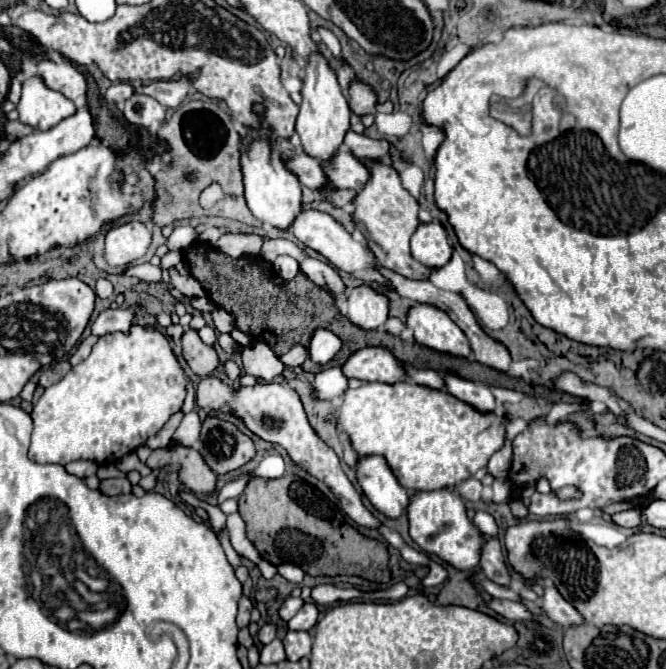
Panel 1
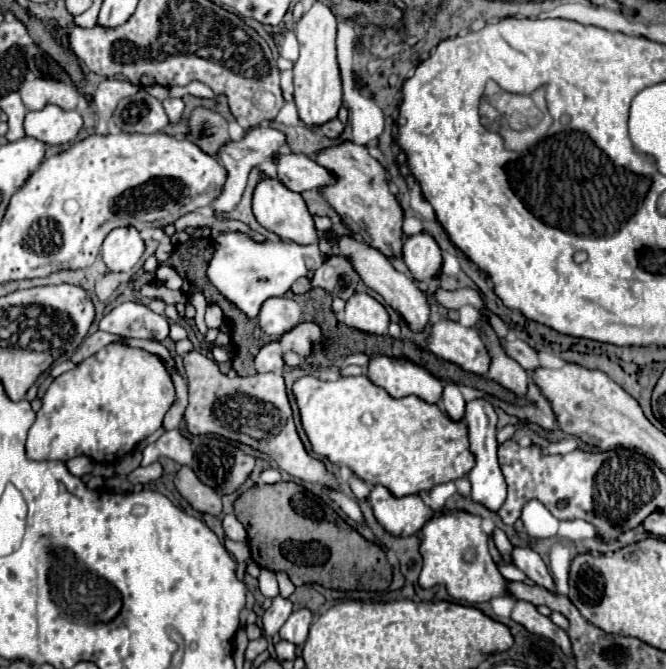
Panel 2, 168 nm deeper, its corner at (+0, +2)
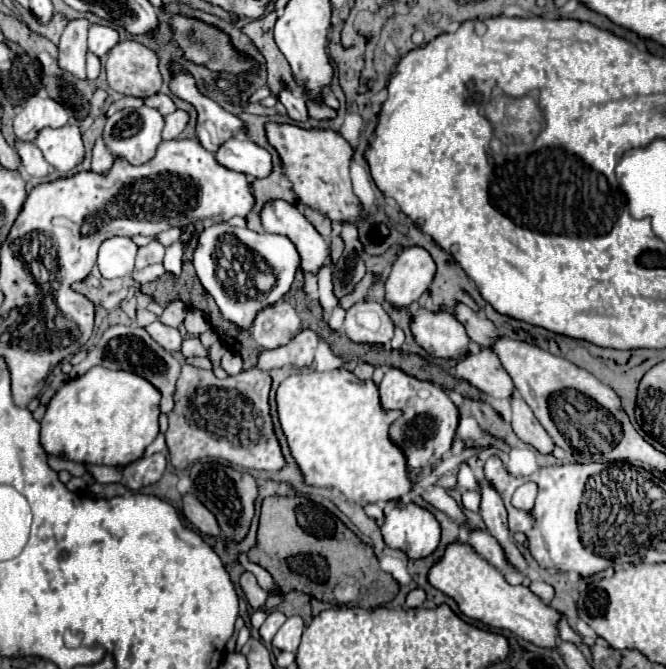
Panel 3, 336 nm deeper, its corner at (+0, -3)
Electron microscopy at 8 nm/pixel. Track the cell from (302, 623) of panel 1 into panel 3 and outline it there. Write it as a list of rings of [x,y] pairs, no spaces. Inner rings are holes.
[[[299,616],[287,618],[287,622],[279,628],[279,632],[273,638],[273,646],[279,650],[295,652],[303,634],[303,620]]]

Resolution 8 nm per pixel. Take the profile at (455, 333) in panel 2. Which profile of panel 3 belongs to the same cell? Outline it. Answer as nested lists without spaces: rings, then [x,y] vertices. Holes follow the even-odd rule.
[[[483,348],[477,354],[467,354],[457,362],[453,374],[455,378],[463,378],[473,384],[485,398],[509,400],[515,392],[513,380],[489,348]]]

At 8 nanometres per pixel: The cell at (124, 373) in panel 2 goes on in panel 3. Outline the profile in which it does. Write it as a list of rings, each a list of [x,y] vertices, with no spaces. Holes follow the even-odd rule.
[[[95,366],[87,374],[69,380],[51,398],[41,420],[41,446],[47,454],[63,454],[79,464],[127,466],[139,460],[159,434],[159,400],[161,394],[145,378]]]

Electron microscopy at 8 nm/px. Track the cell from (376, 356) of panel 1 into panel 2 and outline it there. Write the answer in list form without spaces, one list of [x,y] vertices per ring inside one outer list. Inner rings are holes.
[[[373,355],[367,365],[367,377],[383,387],[391,397],[417,395],[427,403],[439,403],[443,385],[423,367],[387,355]]]

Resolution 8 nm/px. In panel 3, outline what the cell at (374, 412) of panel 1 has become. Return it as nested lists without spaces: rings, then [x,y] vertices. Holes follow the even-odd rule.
[[[345,368],[329,372],[301,372],[285,378],[275,392],[277,416],[293,460],[297,462],[307,486],[335,488],[349,502],[367,506],[371,502],[397,500],[411,490],[411,478],[405,468],[403,452],[389,440],[389,424],[401,416],[399,410],[381,410],[379,392],[373,380],[359,380]]]

